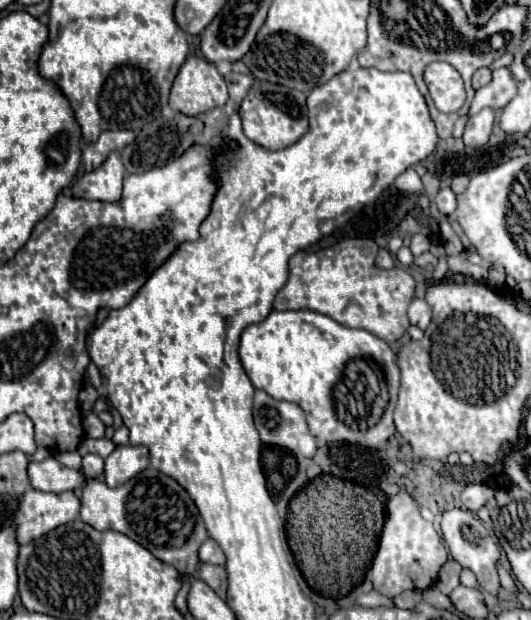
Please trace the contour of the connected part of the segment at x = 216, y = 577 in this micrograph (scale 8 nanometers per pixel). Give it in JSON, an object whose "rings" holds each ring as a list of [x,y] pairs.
{"rings":[[[202,563],[200,579],[206,585],[210,585],[220,599],[226,599],[226,571],[224,571],[224,567],[210,565],[210,563]]]}

